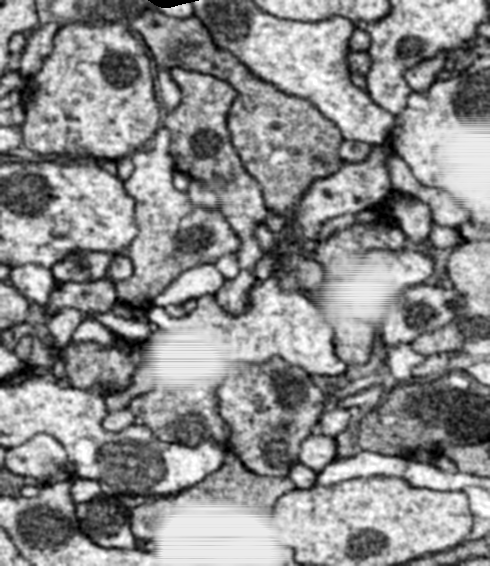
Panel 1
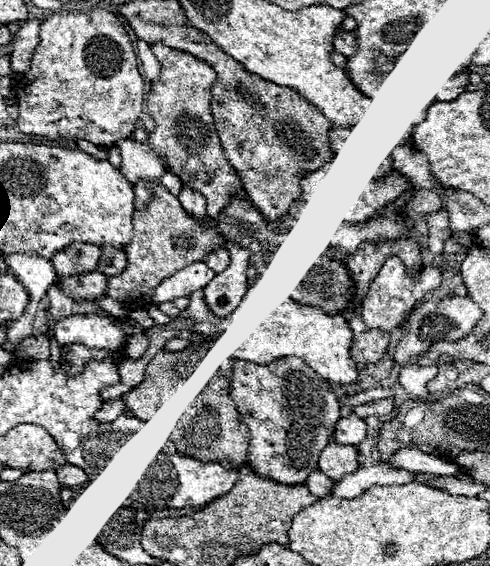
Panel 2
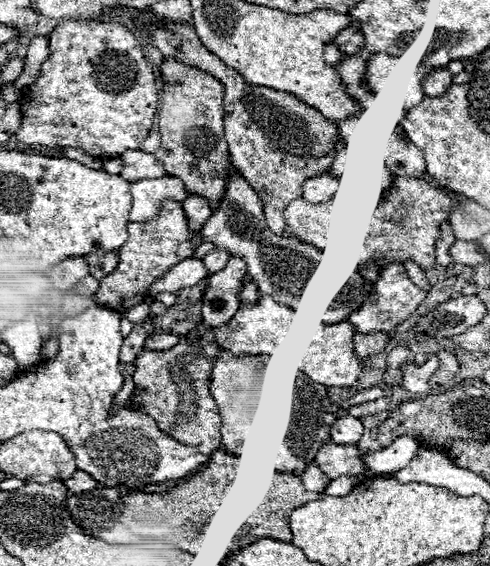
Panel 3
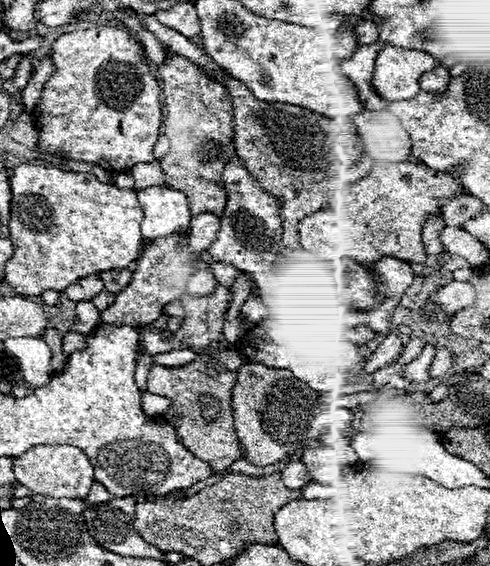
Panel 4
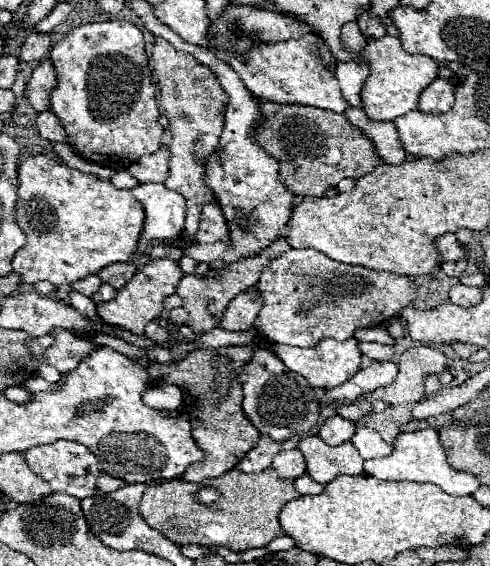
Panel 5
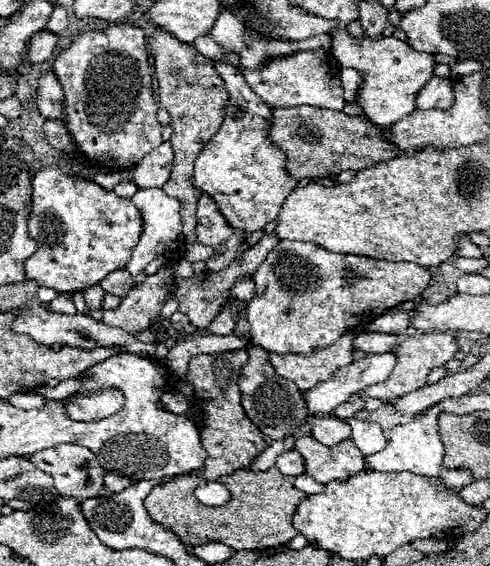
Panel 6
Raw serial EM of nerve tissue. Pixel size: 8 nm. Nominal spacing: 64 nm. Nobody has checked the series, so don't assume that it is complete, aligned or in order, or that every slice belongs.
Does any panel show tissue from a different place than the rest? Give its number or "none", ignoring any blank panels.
none

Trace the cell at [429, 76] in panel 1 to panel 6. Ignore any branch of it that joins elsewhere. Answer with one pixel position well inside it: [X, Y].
[438, 93]

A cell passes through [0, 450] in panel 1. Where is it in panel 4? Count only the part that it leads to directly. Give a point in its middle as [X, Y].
[1, 473]

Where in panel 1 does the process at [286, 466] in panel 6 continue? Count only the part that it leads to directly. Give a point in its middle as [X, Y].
[304, 478]

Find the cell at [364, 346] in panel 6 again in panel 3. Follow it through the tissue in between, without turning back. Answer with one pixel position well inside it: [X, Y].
[373, 344]

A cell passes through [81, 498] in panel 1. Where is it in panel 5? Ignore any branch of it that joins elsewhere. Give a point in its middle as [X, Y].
[109, 484]

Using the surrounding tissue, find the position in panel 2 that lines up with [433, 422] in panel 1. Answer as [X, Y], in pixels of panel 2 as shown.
[444, 432]

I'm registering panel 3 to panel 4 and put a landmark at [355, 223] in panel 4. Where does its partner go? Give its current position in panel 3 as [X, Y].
[374, 237]

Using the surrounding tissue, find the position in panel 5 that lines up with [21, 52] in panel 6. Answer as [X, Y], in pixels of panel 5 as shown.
[19, 47]

